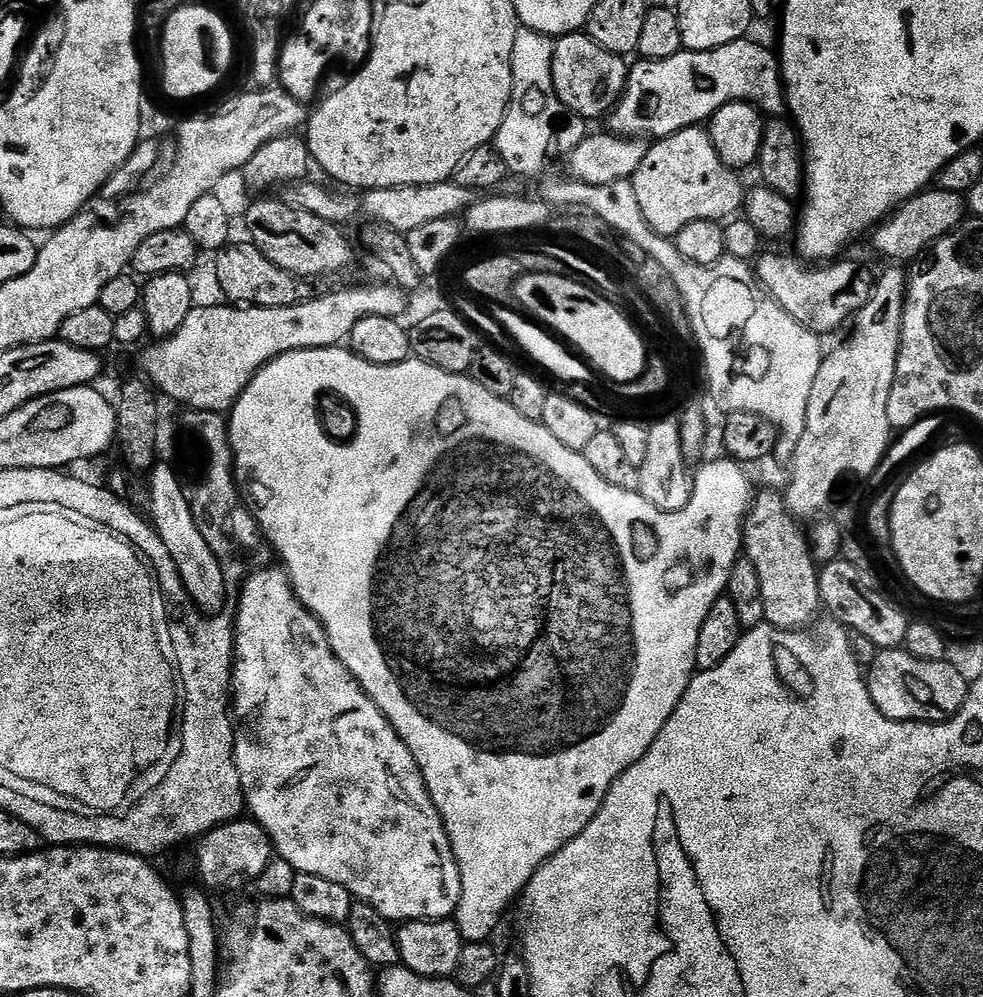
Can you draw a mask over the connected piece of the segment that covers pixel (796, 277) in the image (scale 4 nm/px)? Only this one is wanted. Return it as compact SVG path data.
M763 252L754 260L756 283L774 303L786 310L786 314L790 314L790 318L794 318L794 322L806 326L806 330L815 332L821 338L827 337L827 332L842 327L844 323L847 325L850 317L860 312L870 298L874 272L856 260L837 258L813 266L795 255L779 256L776 252Z

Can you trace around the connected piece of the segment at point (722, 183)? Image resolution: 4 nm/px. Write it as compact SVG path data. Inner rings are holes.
M697 126L657 139L649 147L646 158L642 158L642 166L638 166L631 182L646 222L660 236L674 238L690 222L724 222L732 218L727 216L739 213L744 207L746 188L736 176L739 175L718 158L718 150L714 150L707 131Z

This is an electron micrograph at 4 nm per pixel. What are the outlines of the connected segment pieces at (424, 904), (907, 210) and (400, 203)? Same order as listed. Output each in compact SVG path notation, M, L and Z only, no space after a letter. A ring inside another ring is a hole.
M265 566L259 572L253 572L247 580L244 581L239 589L240 605L234 611L234 627L236 630L236 642L234 645L234 663L232 666L232 695L231 703L234 705L234 724L236 734L236 765L238 766L238 774L240 775L240 789L244 791L244 803L247 811L250 813L251 819L261 824L266 830L266 834L272 839L272 846L277 857L285 859L286 862L298 872L306 874L318 874L318 878L327 878L330 882L338 882L338 886L346 886L346 890L350 890L350 894L359 903L374 906L374 910L378 910L378 914L382 914L387 920L393 922L403 922L405 920L447 920L453 915L458 906L458 898L460 897L460 871L456 865L456 859L452 853L452 847L448 841L448 835L444 829L442 818L438 814L438 810L434 806L434 802L428 793L426 782L420 773L418 762L414 762L414 754L406 746L406 742L402 742L402 738L394 730L394 726L382 714L382 710L378 710L376 703L367 696L362 690L362 686L352 677L350 670L346 670L346 666L342 666L342 662L334 654L334 650L328 641L326 630L320 624L320 619L316 615L305 608L304 603L296 597L296 592L292 589L292 584L288 580L288 574L283 567Z
M932 186L917 196L911 196L887 219L875 225L874 231L871 233L871 236L873 235L872 244L876 247L877 254L885 256L888 262L904 262L900 260L912 262L925 250L931 248L937 240L960 227L965 220L965 197L942 187Z
M305 178L287 185L283 189L284 193L282 192L284 203L298 210L306 210L306 214L315 214L316 217L337 226L345 226L344 224L350 223L360 211L364 211L365 221L373 225L384 225L403 234L418 230L418 226L427 226L430 222L463 217L468 207L478 199L478 193L474 190L466 190L466 186L458 186L451 179L426 186L370 188L363 193L364 201L356 197L359 195L349 194L344 190L331 192L320 184L311 184L310 181L311 179Z

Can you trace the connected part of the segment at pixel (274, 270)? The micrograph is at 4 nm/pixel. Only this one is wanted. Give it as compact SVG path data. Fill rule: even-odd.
M251 242L244 244L229 243L228 247L215 253L216 284L232 306L250 308L277 308L278 306L298 306L302 302L316 300L324 295L326 288L320 282L292 275L282 270L270 258L266 258Z

